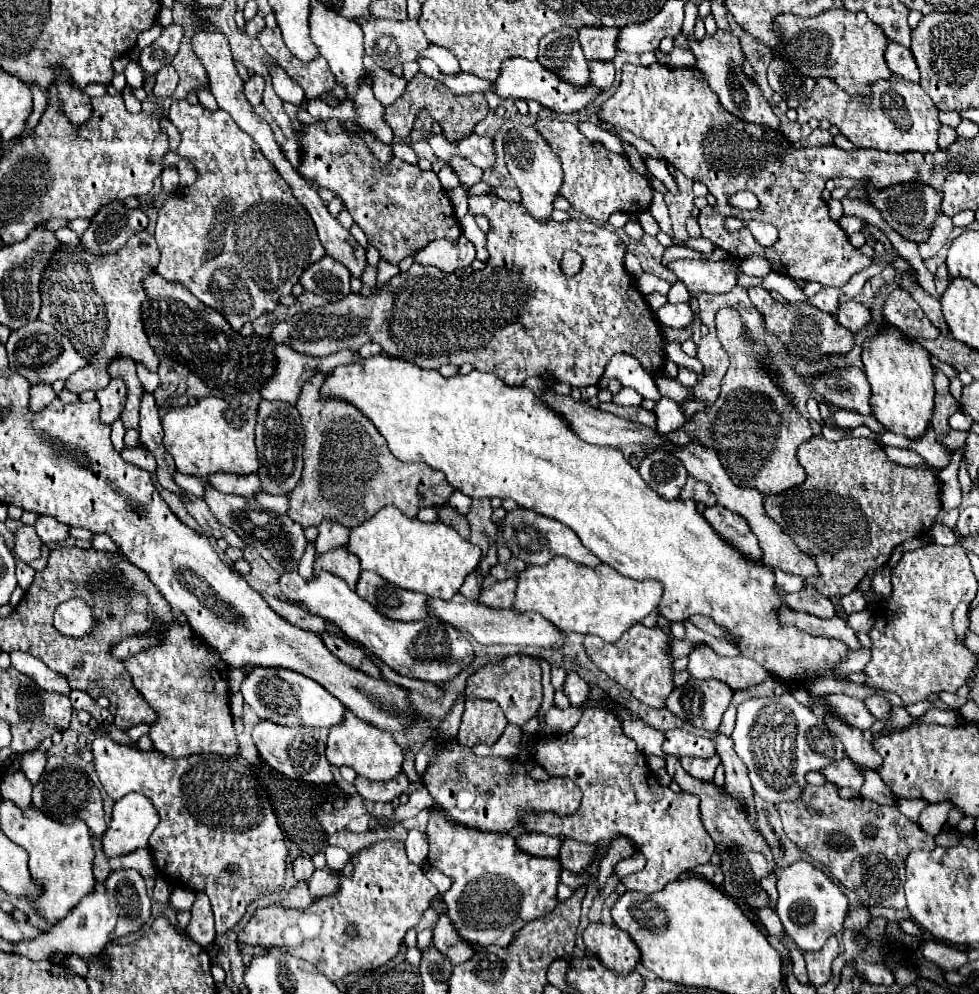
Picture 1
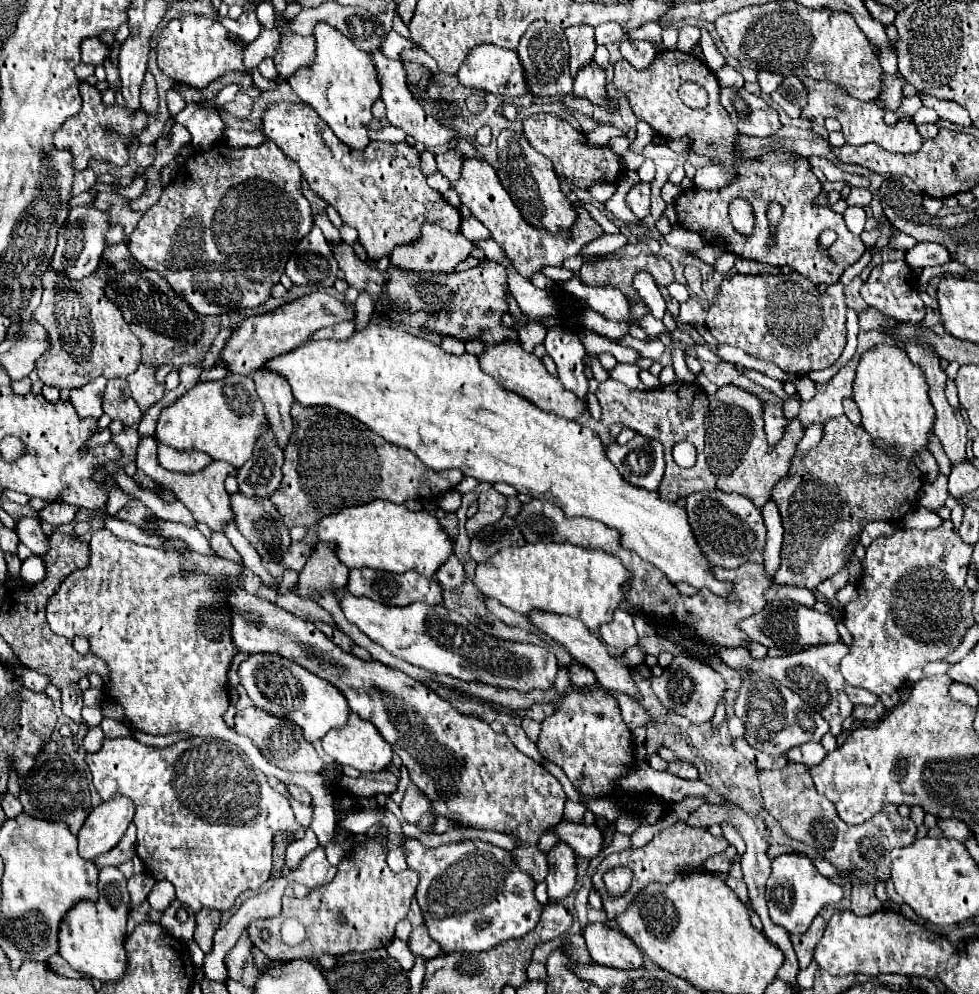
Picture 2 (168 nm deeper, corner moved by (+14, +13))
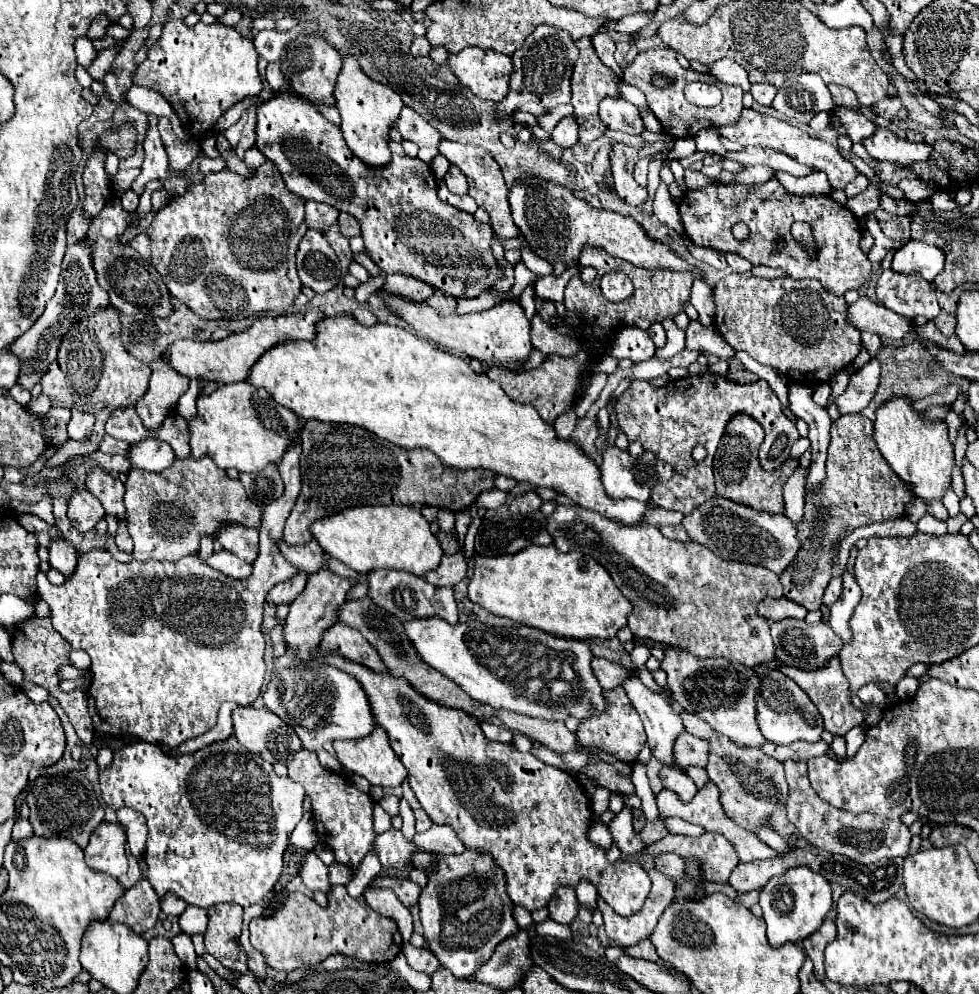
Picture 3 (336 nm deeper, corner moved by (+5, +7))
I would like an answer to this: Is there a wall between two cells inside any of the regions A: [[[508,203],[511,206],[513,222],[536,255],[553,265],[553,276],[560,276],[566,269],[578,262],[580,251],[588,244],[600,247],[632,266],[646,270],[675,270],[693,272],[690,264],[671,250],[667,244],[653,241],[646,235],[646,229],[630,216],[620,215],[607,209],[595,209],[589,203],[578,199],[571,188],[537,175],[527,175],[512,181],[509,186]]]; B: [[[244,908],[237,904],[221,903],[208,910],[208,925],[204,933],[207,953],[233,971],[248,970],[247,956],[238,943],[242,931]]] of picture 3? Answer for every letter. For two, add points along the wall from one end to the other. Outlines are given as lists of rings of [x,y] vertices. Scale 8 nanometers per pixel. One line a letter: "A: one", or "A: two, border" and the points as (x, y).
A: one
B: one

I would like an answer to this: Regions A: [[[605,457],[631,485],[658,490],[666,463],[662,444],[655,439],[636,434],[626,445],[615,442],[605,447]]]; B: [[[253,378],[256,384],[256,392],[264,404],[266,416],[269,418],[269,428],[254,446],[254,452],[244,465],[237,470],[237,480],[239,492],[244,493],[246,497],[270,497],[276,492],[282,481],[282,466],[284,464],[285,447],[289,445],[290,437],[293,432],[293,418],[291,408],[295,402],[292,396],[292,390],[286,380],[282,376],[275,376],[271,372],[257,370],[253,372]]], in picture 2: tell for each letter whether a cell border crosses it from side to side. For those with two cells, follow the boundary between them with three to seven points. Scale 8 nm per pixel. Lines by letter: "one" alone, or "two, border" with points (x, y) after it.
A: one
B: two, border (269, 427), (274, 443), (282, 451)

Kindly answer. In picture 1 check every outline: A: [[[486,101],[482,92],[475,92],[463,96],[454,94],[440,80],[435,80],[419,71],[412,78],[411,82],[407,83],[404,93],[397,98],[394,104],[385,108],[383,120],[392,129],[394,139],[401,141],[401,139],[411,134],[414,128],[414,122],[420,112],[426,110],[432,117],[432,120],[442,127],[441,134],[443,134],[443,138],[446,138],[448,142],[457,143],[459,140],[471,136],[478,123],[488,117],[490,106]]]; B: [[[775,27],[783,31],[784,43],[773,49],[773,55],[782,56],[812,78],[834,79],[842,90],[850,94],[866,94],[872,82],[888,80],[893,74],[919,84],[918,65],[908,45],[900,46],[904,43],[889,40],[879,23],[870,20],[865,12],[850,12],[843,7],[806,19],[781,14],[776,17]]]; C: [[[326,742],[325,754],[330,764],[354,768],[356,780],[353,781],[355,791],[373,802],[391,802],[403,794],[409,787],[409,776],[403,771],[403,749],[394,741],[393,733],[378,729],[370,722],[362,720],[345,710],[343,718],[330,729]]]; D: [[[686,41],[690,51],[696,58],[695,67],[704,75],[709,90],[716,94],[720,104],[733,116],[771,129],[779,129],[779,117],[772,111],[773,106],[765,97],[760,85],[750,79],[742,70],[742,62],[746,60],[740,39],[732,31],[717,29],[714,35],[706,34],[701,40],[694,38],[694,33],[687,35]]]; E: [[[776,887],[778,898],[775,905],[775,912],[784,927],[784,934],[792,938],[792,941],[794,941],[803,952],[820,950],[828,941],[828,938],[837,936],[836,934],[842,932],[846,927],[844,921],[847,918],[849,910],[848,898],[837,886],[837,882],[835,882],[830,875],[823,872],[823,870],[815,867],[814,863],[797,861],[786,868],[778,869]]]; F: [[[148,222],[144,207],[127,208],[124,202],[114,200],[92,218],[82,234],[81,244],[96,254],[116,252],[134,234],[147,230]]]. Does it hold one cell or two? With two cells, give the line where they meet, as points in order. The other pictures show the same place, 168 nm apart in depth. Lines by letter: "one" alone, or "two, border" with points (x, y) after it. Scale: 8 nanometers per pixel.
A: one
B: two, border (890, 40), (885, 48), (884, 59), (887, 67), (893, 73)
C: two, border (402, 771), (385, 781), (369, 779), (361, 775), (358, 776)
D: one
E: one
F: one

